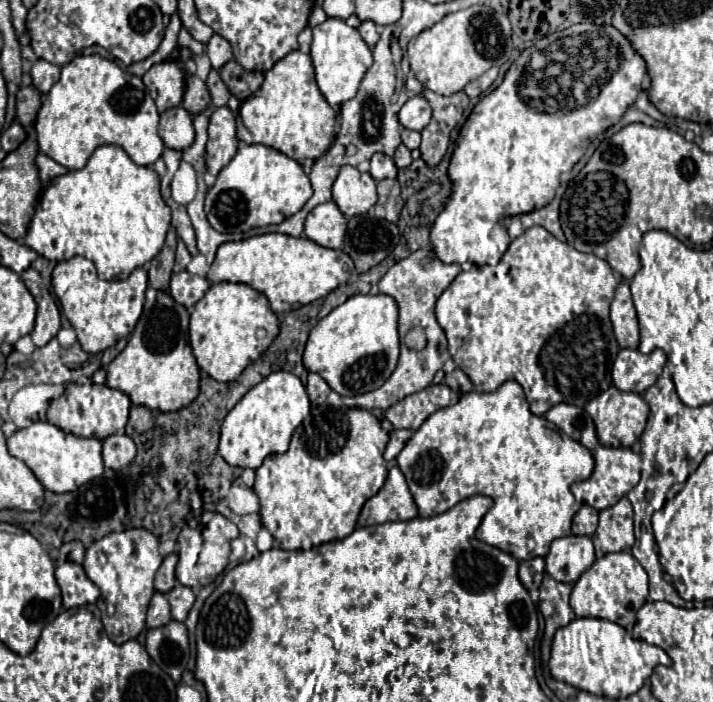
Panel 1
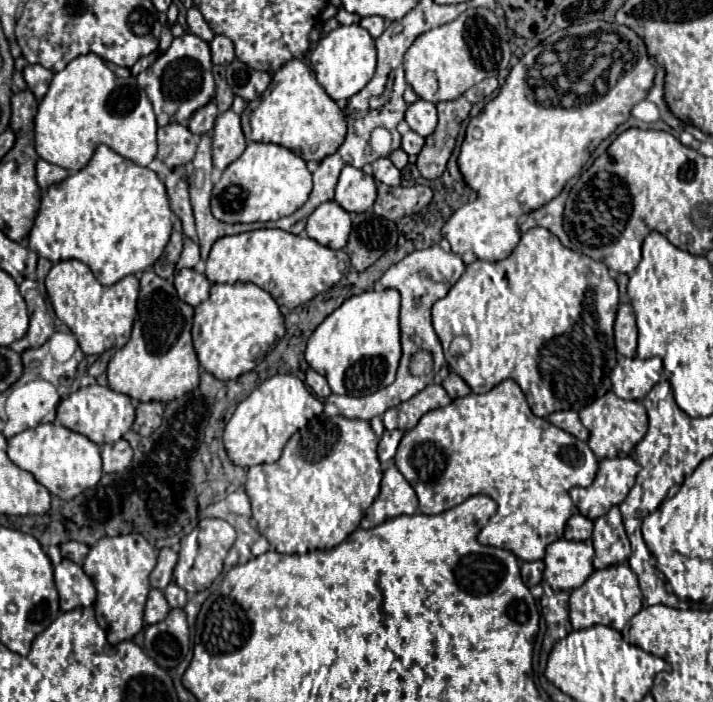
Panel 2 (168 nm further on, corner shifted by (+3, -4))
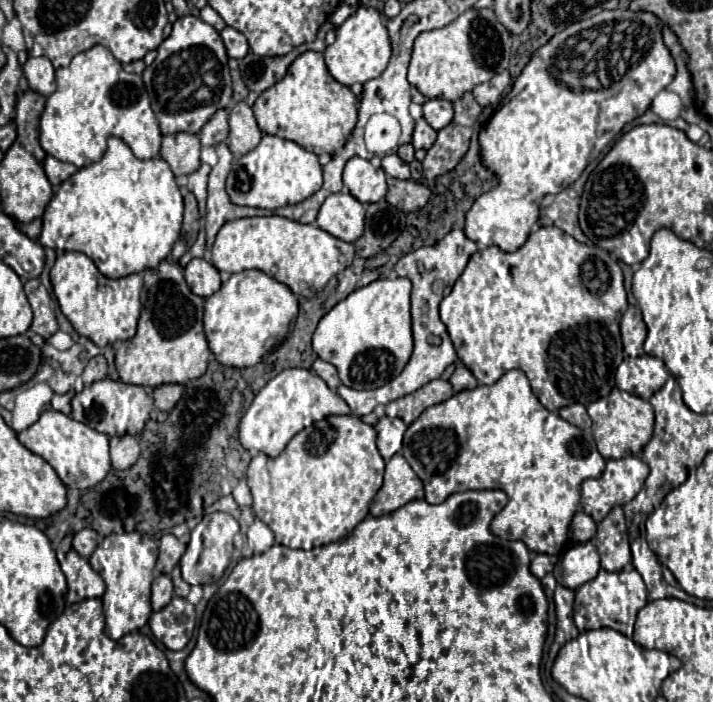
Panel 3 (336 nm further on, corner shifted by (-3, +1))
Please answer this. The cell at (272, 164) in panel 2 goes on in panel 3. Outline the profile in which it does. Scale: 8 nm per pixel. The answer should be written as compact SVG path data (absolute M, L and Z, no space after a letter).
M264 134L262 142L234 162L234 170L226 180L226 190L234 204L276 210L288 204L298 204L318 192L322 186L322 166L314 152L296 142Z

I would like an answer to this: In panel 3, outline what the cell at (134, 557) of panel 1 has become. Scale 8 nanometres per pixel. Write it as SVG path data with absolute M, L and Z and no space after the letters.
M124 532L124 534L110 534L104 542L94 550L90 556L90 566L104 578L106 592L102 596L104 614L106 614L106 628L104 632L118 640L128 632L140 630L150 614L150 584L152 584L152 570L158 558L158 544L140 532Z

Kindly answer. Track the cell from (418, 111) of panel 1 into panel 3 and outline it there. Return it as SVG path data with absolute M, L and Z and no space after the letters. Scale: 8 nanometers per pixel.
M434 98L434 100L426 100L424 108L424 118L426 122L434 128L434 130L442 130L444 126L448 126L454 118L454 108L452 102L442 100L442 98Z

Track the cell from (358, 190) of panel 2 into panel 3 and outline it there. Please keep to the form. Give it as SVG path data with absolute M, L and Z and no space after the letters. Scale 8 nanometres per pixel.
M358 156L346 162L344 184L348 186L350 194L360 202L378 202L388 190L384 170L374 168L368 160Z

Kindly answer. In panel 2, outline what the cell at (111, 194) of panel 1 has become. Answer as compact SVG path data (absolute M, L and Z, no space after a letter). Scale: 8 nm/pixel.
M100 145L84 169L66 177L62 183L52 185L42 197L32 235L28 235L28 247L52 263L64 259L78 259L92 269L94 277L102 285L114 285L126 275L150 269L154 261L162 255L170 239L170 231L172 211L168 205L166 187L158 179L158 175L148 167L140 167L130 159L124 159L110 147Z

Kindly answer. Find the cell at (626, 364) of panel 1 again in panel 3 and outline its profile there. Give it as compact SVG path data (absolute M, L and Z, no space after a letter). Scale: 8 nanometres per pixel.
M654 356L626 358L616 370L616 386L622 391L630 392L648 400L656 390L668 380L668 370L662 360Z

